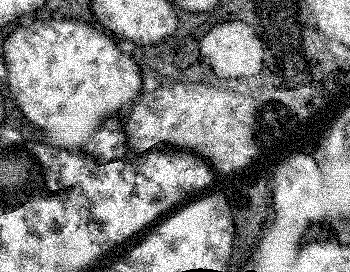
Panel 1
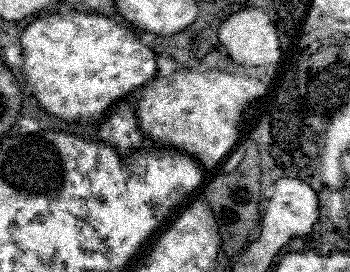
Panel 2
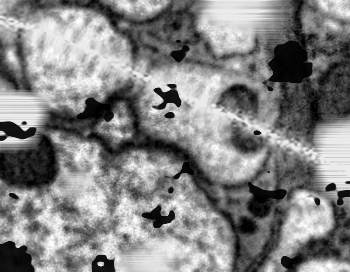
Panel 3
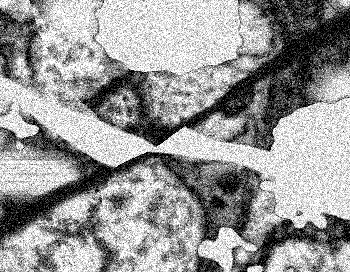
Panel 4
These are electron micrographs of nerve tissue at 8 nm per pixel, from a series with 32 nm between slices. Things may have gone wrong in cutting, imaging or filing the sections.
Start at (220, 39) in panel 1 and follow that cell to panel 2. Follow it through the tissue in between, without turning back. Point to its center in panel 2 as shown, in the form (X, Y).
(249, 36)

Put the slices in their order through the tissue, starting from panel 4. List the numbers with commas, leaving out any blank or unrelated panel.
4, 3, 1, 2

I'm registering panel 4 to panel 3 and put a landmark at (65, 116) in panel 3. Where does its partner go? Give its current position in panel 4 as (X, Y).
(67, 149)

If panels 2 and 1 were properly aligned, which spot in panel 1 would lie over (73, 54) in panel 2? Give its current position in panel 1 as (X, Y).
(56, 63)

